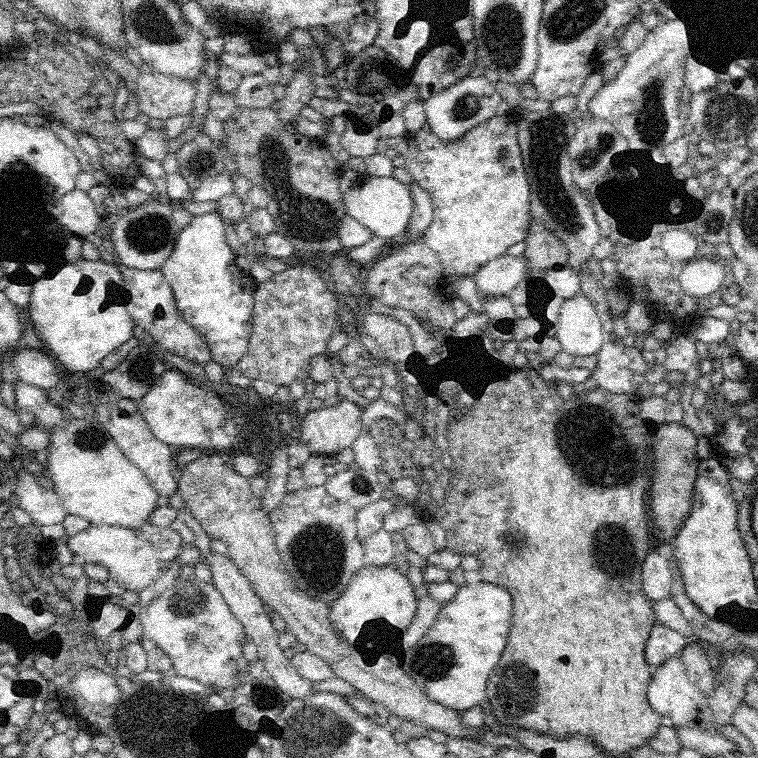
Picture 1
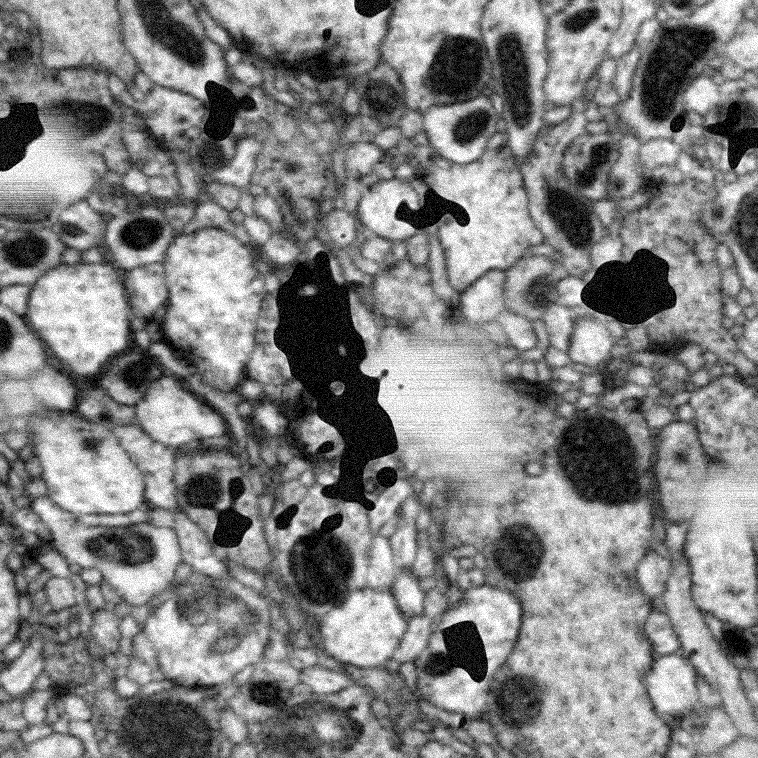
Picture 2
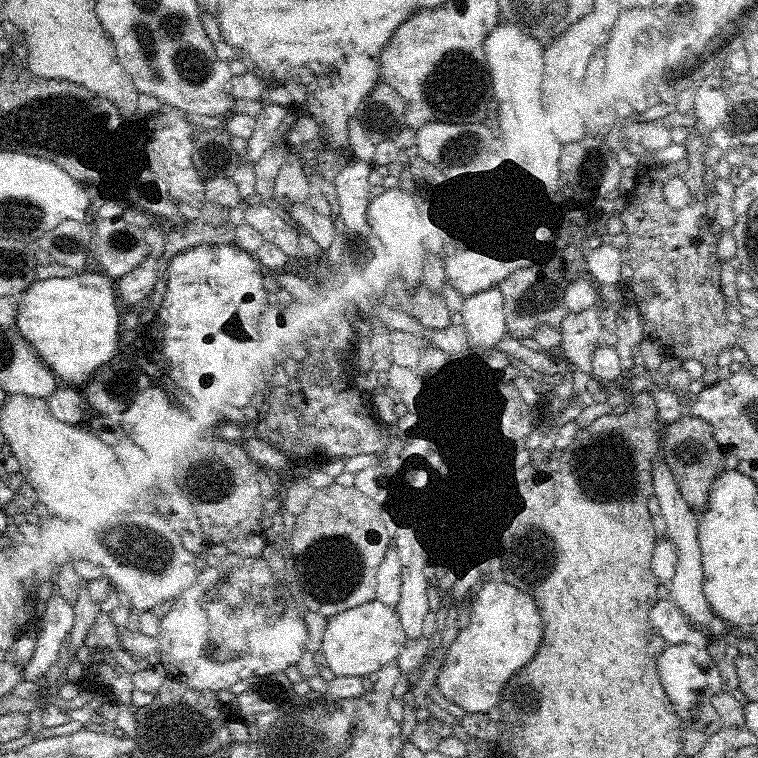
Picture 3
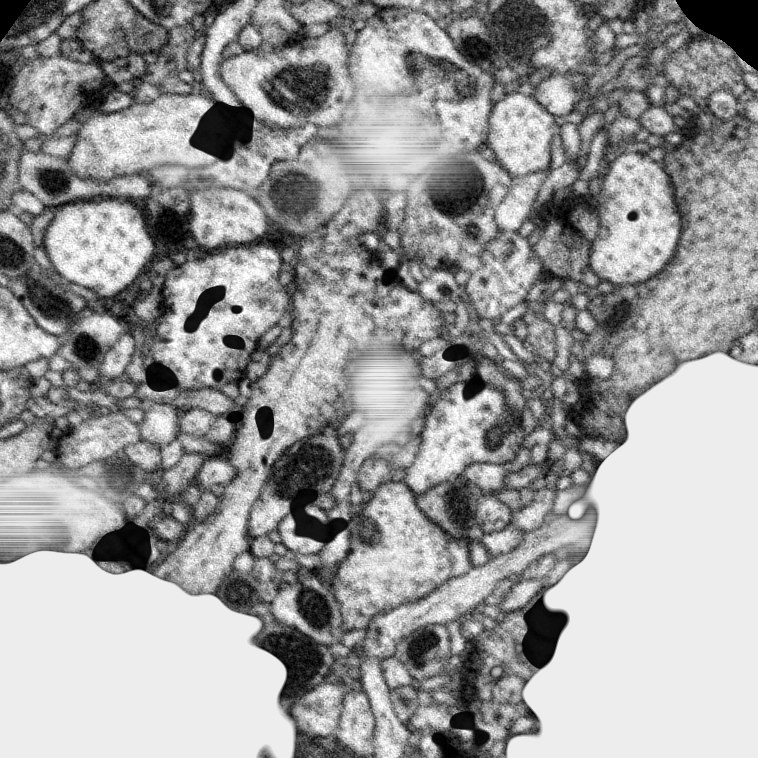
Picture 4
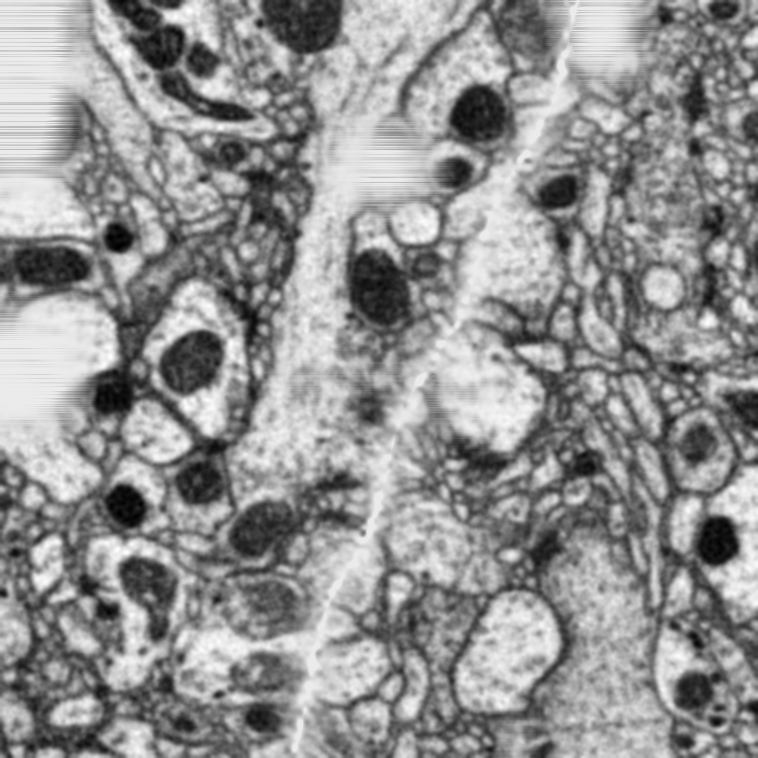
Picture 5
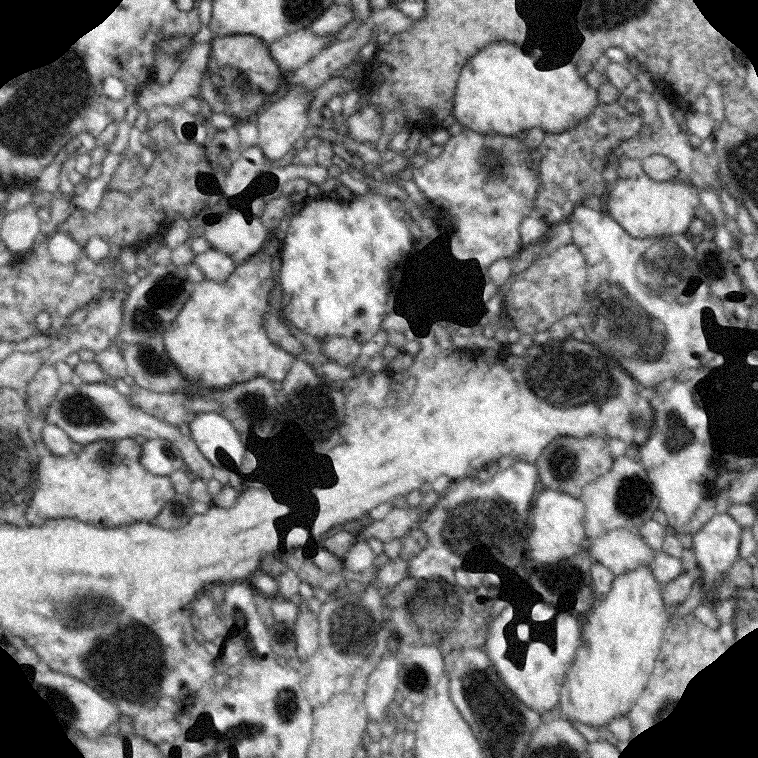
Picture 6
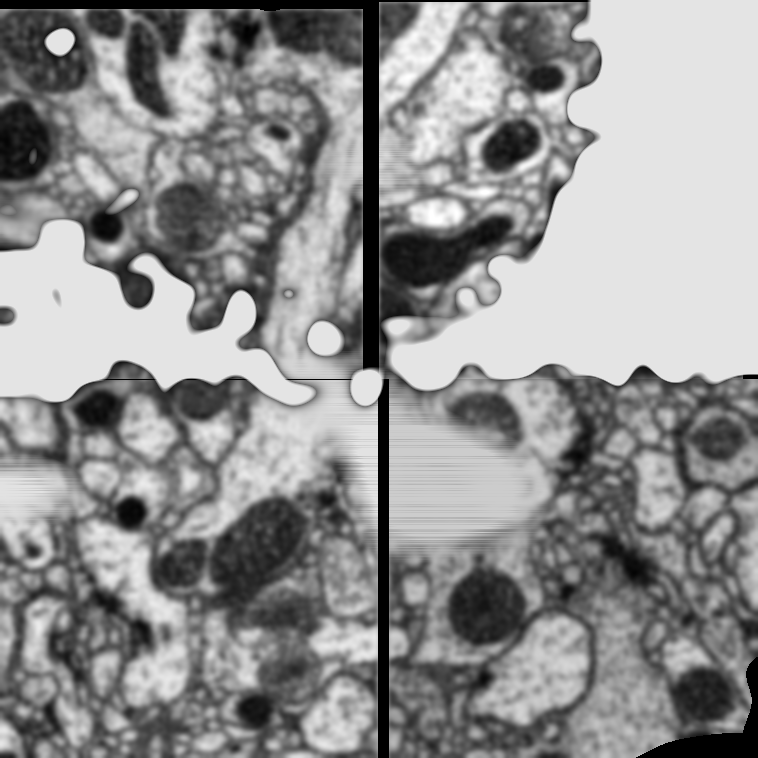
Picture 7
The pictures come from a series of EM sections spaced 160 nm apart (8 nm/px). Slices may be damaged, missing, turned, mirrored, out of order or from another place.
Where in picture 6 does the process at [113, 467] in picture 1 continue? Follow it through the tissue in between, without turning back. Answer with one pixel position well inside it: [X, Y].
[621, 635]

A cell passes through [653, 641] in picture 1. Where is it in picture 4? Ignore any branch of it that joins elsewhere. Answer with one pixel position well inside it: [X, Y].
[750, 351]

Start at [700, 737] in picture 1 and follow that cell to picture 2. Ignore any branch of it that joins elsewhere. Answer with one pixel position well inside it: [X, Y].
[745, 751]

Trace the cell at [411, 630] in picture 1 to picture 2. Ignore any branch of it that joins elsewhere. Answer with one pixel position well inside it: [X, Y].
[415, 641]

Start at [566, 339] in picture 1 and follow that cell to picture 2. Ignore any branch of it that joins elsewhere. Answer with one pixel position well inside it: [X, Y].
[590, 343]

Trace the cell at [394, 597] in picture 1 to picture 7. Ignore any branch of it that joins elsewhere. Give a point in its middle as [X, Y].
[343, 714]

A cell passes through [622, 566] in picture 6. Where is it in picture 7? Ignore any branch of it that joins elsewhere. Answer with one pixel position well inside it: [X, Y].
[101, 478]

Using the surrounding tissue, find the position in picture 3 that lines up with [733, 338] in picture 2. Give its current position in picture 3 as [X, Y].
[740, 332]

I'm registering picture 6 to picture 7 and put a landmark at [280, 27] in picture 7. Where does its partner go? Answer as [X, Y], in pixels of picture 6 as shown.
[146, 667]

